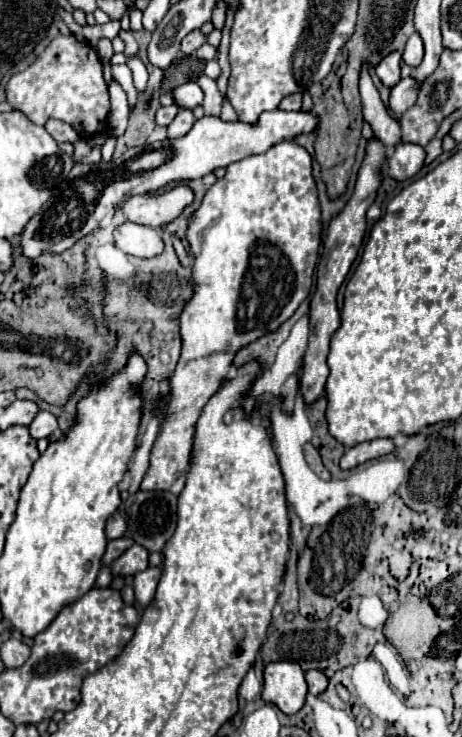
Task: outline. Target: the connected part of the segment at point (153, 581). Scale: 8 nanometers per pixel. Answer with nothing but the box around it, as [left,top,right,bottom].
[134,567,162,607]

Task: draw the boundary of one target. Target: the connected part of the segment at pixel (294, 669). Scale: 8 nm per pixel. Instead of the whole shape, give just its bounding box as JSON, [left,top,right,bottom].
[262,661,306,715]

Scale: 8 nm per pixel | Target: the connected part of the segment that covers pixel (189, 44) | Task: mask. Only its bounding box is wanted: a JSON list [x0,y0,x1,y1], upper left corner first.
[182,29,206,55]

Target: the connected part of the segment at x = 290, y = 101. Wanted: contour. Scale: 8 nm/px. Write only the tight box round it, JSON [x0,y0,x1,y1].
[280,93,302,111]

